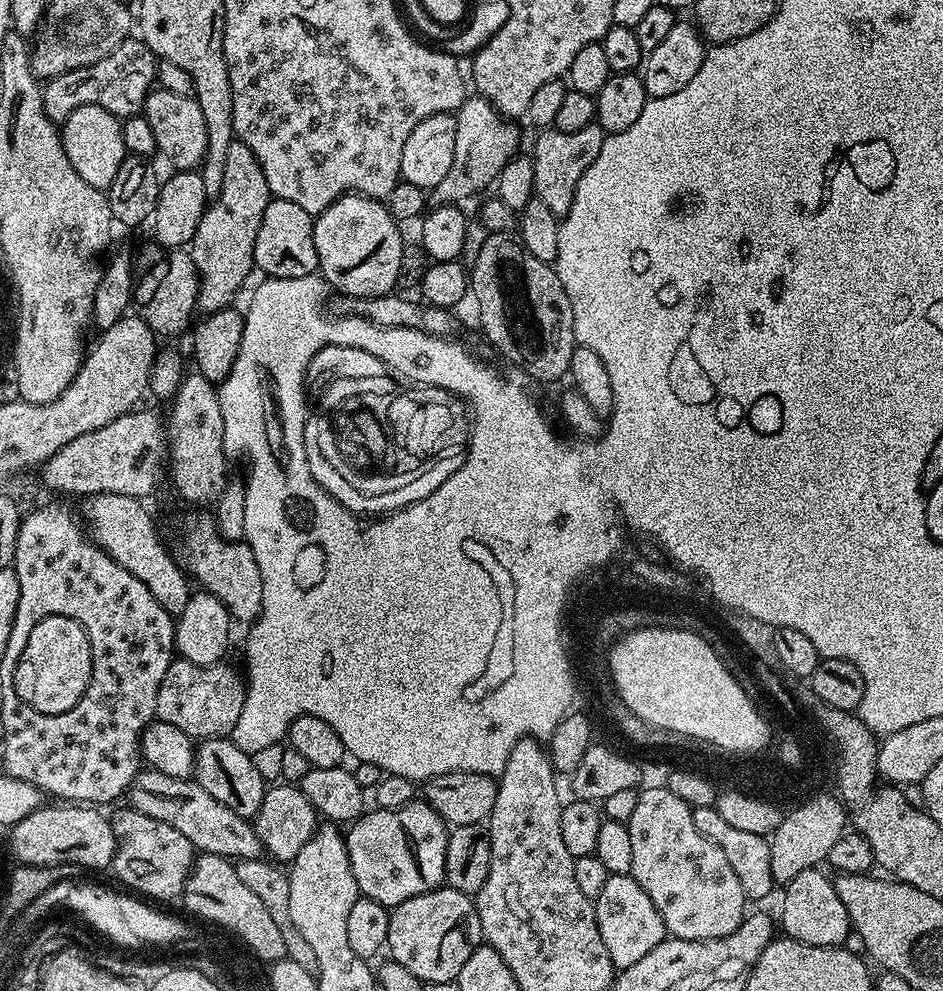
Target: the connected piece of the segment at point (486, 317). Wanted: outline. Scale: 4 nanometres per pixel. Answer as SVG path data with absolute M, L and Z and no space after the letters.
M493 232L486 238L486 242L482 245L482 250L479 251L478 260L470 268L470 292L480 303L480 324L484 327L484 332L488 335L488 340L509 360L512 364L520 364L520 368L528 376L533 376L536 380L556 380L561 375L567 373L570 366L570 358L572 351L578 347L576 335L574 334L574 314L570 306L570 298L566 298L566 290L562 286L562 282L558 278L555 267L552 264L542 262L538 258L534 258L534 254L530 254L524 249L523 244L515 235L507 232Z

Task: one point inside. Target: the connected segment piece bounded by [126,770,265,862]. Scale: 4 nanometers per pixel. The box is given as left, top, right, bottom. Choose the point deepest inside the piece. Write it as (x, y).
(210, 827)

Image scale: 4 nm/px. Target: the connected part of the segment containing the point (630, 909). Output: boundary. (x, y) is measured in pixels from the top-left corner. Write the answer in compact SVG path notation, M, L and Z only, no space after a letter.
M631 874L626 876L608 875L606 886L596 896L596 921L598 934L602 934L602 942L606 942L606 950L610 954L613 969L619 970L626 966L634 966L641 958L646 958L654 946L666 939L662 914L654 910L654 902L638 886Z

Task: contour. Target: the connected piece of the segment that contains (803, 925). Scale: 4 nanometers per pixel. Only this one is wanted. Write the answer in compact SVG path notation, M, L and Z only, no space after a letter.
M819 867L802 870L802 874L794 877L783 889L784 901L780 904L778 924L784 927L783 935L789 940L835 948L843 945L848 933L853 931L852 919L848 916L846 906L842 906L842 898L838 898L835 883L827 880L820 871Z

